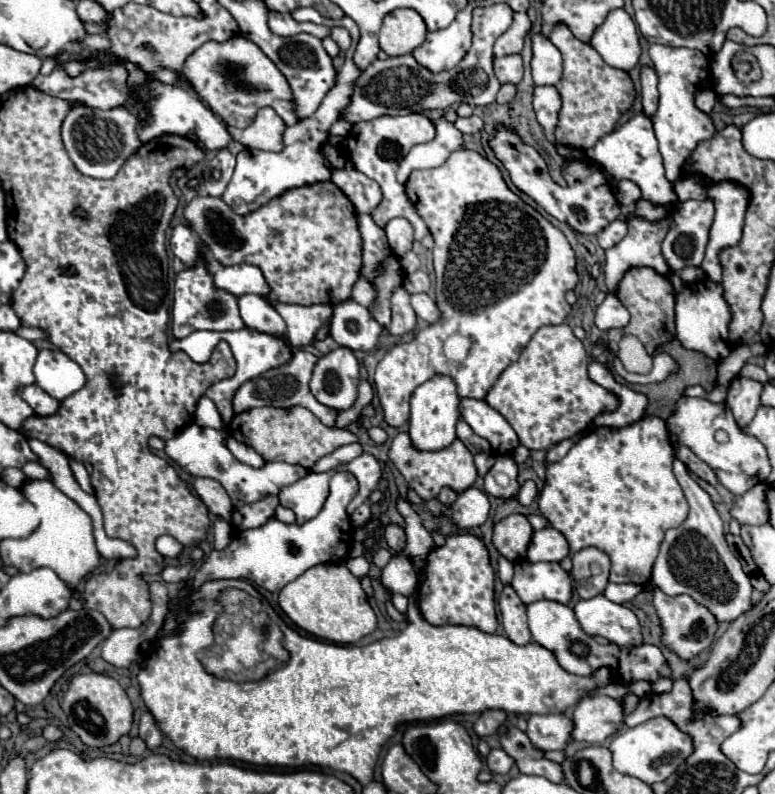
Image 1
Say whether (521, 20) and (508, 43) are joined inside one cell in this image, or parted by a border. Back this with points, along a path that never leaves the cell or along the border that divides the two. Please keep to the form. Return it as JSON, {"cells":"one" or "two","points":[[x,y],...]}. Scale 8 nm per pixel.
{"cells":"one","points":[[515,32]]}

